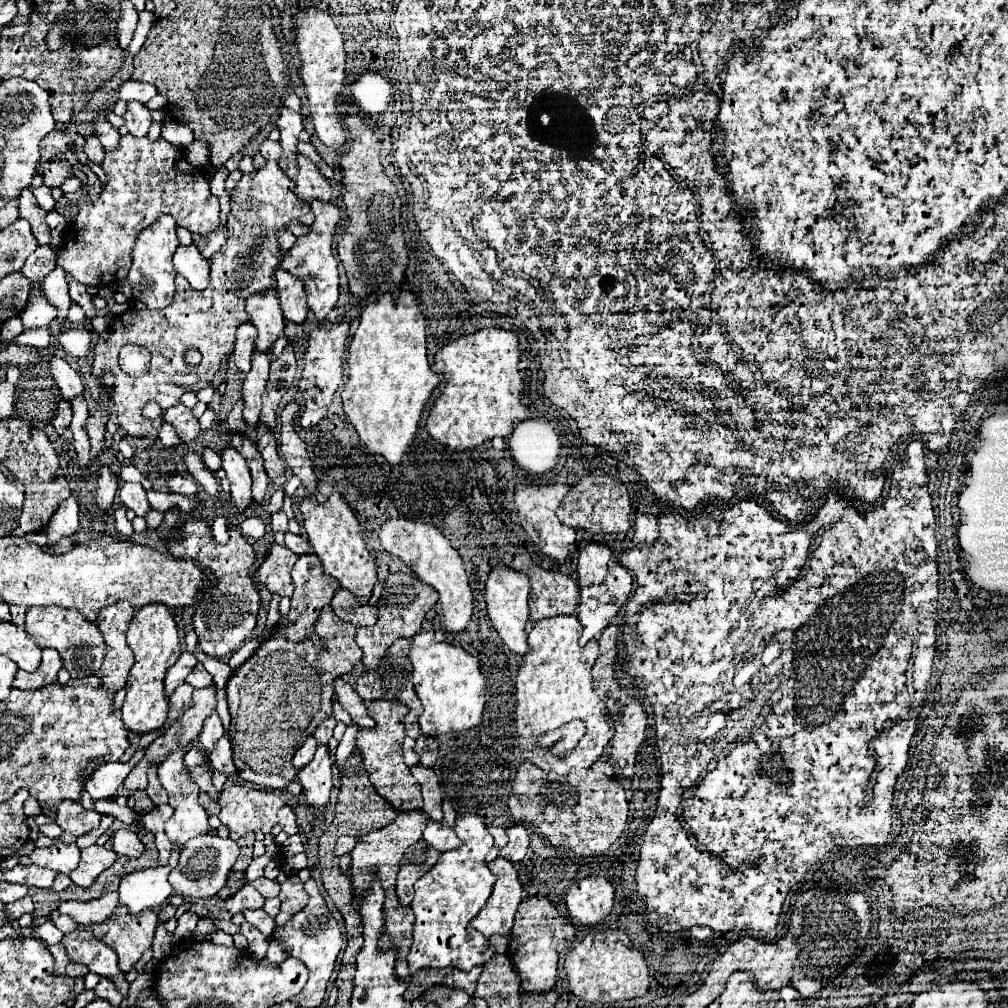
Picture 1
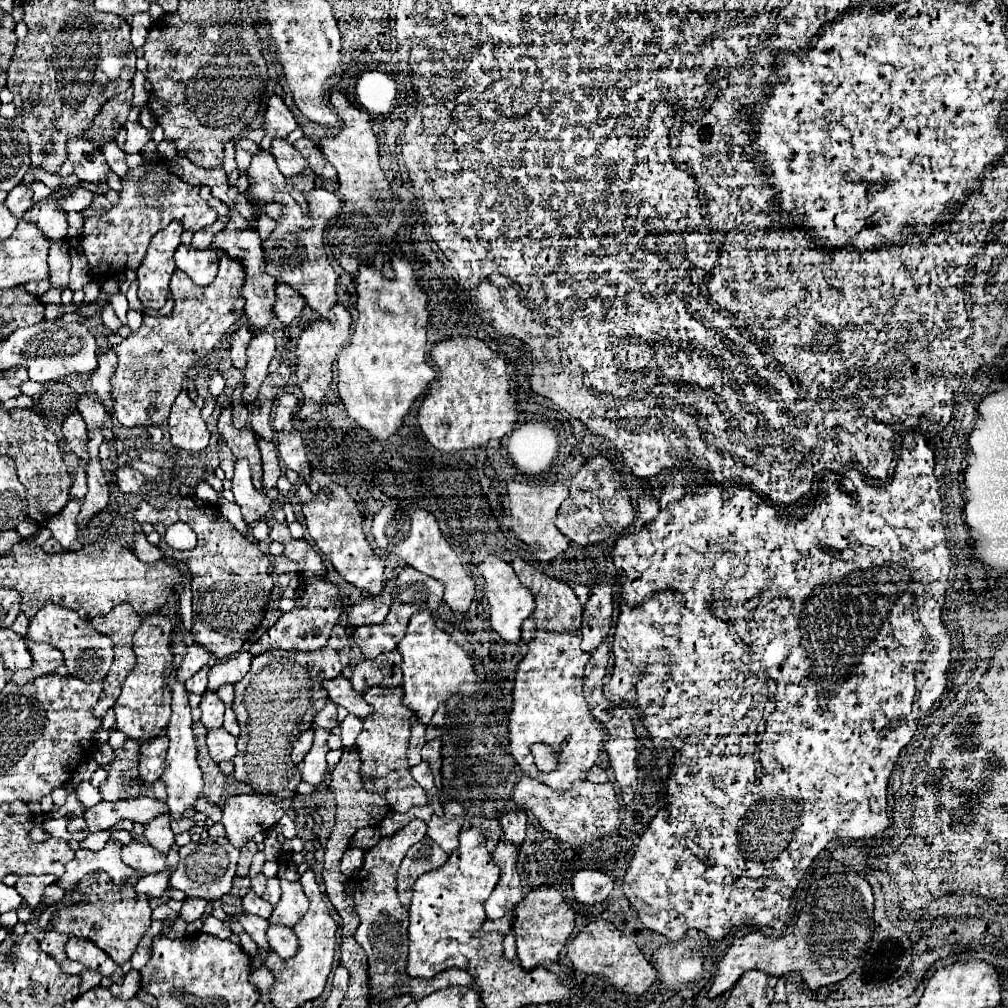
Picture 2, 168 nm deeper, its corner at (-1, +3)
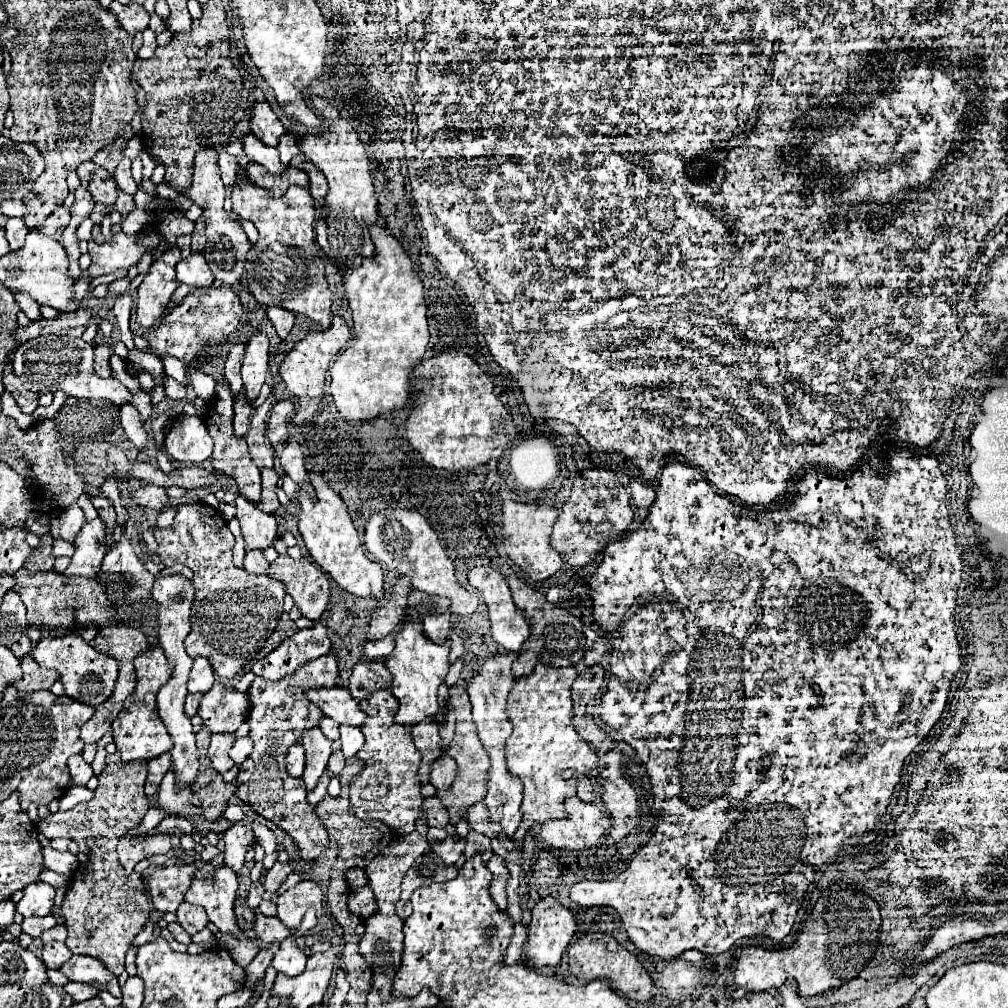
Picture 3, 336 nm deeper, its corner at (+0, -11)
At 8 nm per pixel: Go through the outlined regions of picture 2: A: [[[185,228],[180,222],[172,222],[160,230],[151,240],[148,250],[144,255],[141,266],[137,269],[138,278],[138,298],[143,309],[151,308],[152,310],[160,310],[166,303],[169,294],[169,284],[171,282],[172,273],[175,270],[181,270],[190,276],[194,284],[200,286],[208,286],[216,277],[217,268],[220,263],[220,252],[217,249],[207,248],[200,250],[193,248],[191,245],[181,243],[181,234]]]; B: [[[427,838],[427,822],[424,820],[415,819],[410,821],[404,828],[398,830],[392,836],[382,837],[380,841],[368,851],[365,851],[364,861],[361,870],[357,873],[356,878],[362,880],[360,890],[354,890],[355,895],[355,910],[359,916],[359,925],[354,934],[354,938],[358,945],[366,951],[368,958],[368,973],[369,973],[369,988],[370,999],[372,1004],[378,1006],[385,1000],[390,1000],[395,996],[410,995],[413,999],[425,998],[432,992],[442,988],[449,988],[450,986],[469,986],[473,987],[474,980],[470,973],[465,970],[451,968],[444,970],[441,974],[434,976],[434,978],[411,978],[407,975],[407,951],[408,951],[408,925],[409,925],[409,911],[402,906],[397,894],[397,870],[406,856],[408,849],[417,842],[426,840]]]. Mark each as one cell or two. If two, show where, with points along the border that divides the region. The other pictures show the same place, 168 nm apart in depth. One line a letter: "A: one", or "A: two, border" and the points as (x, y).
A: two, border (181, 243), (173, 254), (174, 265), (177, 269)
B: one

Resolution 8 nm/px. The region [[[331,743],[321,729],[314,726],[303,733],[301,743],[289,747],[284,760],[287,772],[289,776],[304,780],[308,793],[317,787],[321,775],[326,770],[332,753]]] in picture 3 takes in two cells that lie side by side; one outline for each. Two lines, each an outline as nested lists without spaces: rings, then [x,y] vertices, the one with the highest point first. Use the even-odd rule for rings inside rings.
[[[314,726],[311,730],[303,733],[301,744],[304,749],[306,764],[302,780],[304,780],[308,793],[311,793],[317,787],[321,775],[326,770],[332,753],[331,743],[332,741],[324,736],[318,726]]]
[[[296,743],[289,747],[284,763],[286,763],[286,769],[289,776],[302,779],[306,757],[301,743]]]

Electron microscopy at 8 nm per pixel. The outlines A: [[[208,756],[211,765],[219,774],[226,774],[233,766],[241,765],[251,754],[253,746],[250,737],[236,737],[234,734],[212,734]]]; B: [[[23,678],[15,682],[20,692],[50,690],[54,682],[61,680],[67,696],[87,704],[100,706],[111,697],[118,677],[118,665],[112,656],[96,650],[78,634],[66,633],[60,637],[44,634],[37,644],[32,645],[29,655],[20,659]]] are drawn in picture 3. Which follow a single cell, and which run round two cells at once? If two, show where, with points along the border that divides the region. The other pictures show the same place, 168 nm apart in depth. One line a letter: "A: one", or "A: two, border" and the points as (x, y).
A: two, border (236, 737), (228, 752), (229, 757), (236, 764)
B: two, border (29, 655), (43, 667), (54, 669), (58, 674), (58, 679)

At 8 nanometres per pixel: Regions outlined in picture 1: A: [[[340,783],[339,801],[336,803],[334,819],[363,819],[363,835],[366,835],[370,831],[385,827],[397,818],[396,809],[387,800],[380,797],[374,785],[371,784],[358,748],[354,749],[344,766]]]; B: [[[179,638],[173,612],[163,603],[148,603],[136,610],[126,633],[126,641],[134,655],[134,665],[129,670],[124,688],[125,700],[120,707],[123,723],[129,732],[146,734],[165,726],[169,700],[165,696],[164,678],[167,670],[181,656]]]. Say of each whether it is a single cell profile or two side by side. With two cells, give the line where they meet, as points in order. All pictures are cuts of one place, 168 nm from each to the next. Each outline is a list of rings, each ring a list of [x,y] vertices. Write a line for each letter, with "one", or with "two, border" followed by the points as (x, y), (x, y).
A: one
B: one

